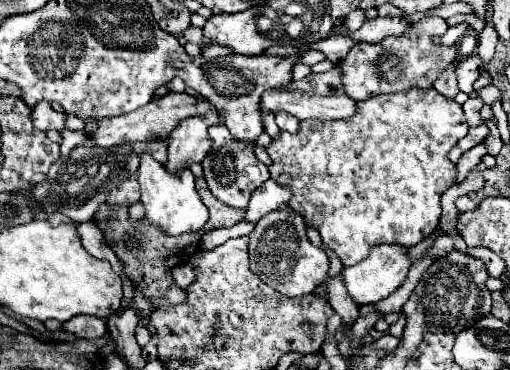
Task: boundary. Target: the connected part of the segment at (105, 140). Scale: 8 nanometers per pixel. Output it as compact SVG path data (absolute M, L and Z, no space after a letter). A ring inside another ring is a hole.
M167 93L165 97L161 97L157 101L151 101L149 105L143 105L141 109L135 109L133 113L125 113L121 117L113 117L113 119L109 117L109 119L97 121L97 129L91 135L87 135L87 139L91 139L99 147L113 147L113 145L119 145L119 143L125 143L125 141L129 141L129 143L155 141L155 139L165 141L167 135L175 129L175 125L181 119L197 115L195 101L197 101L197 97L191 97L187 93Z

